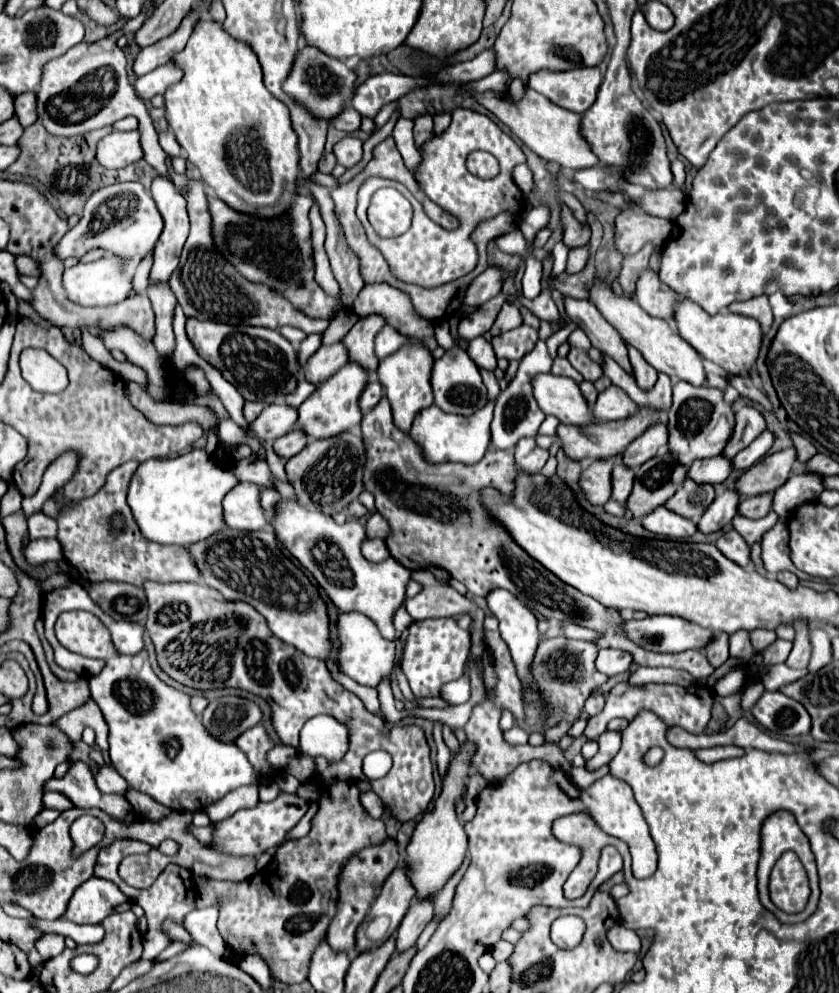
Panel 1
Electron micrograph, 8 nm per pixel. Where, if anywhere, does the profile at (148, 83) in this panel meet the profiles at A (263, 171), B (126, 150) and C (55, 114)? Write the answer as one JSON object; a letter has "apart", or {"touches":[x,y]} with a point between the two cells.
{"A":{"touches":[179,79]},"B":"apart","C":{"touches":[136,94]}}

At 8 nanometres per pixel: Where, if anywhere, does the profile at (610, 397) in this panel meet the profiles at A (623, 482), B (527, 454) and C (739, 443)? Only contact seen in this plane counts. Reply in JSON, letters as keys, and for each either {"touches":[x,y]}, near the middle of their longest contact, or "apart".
{"A":"apart","B":"apart","C":"apart"}

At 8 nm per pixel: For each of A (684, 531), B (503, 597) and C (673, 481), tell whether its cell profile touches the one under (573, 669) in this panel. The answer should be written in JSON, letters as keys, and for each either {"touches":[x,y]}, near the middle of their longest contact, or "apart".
{"A":"apart","B":{"touches":[531,663]},"C":"apart"}

